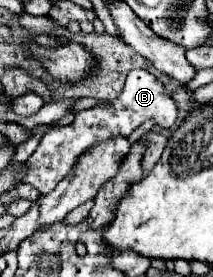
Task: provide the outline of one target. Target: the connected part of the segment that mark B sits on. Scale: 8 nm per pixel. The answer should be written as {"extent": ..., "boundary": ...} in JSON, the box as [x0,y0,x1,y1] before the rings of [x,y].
{"extent":[24,70,178,194],"boundary":[[[132,70],[126,78],[126,86],[122,94],[112,102],[102,102],[100,106],[92,110],[82,110],[76,114],[76,120],[68,126],[60,126],[50,130],[42,142],[38,144],[36,152],[28,158],[28,164],[32,166],[32,172],[24,176],[24,182],[32,184],[40,190],[40,194],[50,194],[50,190],[56,188],[56,184],[70,172],[76,156],[98,144],[100,140],[108,140],[114,134],[130,136],[146,118],[154,118],[156,126],[160,128],[174,128],[178,122],[178,108],[168,94],[166,86],[148,70]]]}

